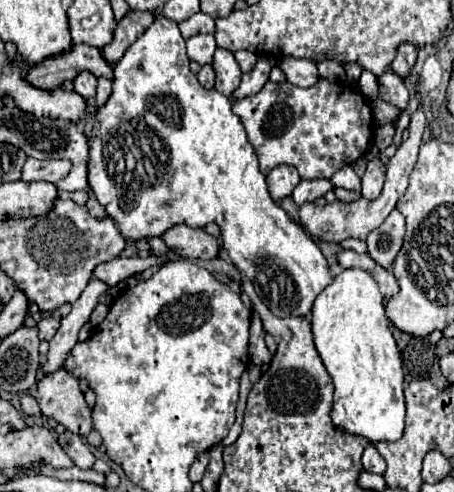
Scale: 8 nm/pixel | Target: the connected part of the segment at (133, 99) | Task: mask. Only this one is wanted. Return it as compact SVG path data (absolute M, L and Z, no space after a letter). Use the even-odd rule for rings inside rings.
M159 18L155 20L123 54L123 58L113 66L113 92L109 96L109 100L97 108L97 116L95 116L95 124L89 136L89 164L87 164L87 180L89 186L93 190L93 196L99 200L99 204L105 208L107 216L117 224L121 236L127 240L127 244L133 244L137 240L147 240L147 238L159 238L163 236L169 228L173 228L175 224L187 224L191 228L203 228L209 222L217 222L221 226L221 242L223 242L223 250L229 254L229 258L233 260L233 264L253 282L255 292L259 294L259 298L265 302L265 306L279 318L287 318L287 316L309 316L315 298L333 282L333 274L329 270L329 264L325 260L325 256L321 254L319 246L311 240L311 236L307 236L307 232L293 222L287 212L283 208L279 208L267 190L265 184L265 176L259 172L259 162L257 162L257 154L253 150L253 146L247 140L245 128L241 124L241 120L231 112L231 100L215 90L205 90L199 82L197 76L191 74L189 70L189 58L185 54L185 40L179 34L179 28L173 20L167 18ZM141 158L141 166L143 170L137 174L137 164Z

